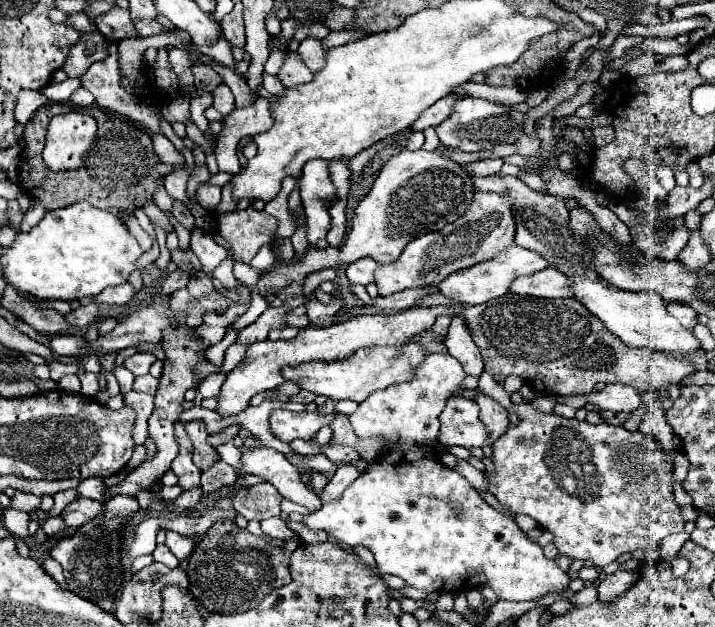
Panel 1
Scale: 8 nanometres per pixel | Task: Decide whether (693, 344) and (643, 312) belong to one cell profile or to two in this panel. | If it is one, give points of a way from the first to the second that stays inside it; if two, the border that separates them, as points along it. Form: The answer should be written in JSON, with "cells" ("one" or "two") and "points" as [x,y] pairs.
{"cells":"one","points":[[643,326]]}

